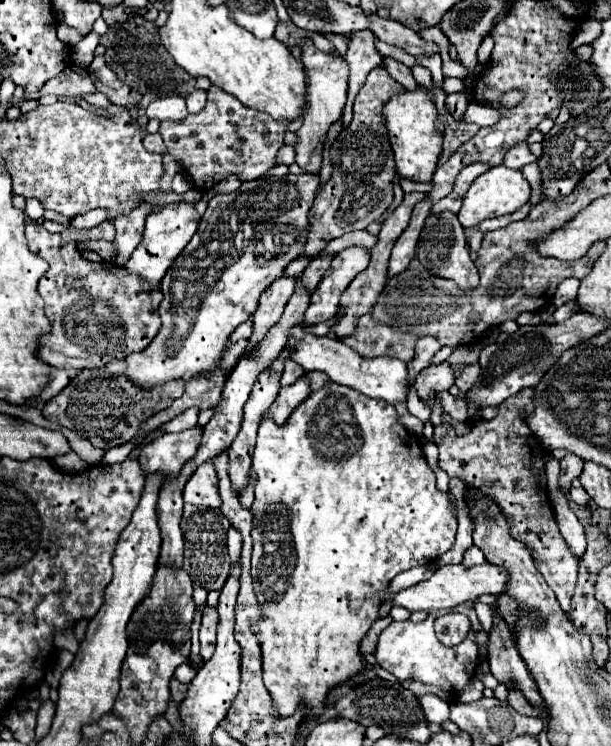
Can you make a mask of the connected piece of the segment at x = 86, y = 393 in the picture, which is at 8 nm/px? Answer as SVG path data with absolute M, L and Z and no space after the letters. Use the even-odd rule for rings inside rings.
M109 363L99 369L83 369L67 387L63 393L53 397L53 401L45 403L45 417L77 431L87 441L91 441L97 449L111 449L119 447L137 433L139 425L149 419L153 413L167 409L177 397L181 397L185 385L177 381L177 385L165 385L165 389L149 389L141 393L137 385L129 385L121 373L115 373L115 363ZM69 407L69 417L67 417Z

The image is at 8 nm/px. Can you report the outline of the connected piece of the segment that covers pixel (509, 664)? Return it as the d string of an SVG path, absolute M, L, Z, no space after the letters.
M491 605L491 613L493 613L493 627L489 631L489 669L493 673L493 677L503 683L509 685L517 691L521 691L525 695L525 699L531 703L531 707L541 711L541 719L545 723L549 723L551 715L549 715L549 707L545 705L545 699L541 697L537 683L531 679L527 665L523 663L517 647L513 645L513 635L505 623L505 619L499 615L497 605Z

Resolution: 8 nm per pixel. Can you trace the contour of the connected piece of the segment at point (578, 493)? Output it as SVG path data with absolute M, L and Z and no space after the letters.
M575 477L573 479L573 483L571 483L571 489L569 489L569 495L571 495L571 499L577 503L577 505L587 505L589 503L589 493L583 489L583 485L581 485L581 481L579 481L579 477Z

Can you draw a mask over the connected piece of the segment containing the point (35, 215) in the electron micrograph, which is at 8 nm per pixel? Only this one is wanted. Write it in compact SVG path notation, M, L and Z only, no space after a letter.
M35 198L26 199L25 201L25 213L29 219L41 219L43 217L43 205Z

